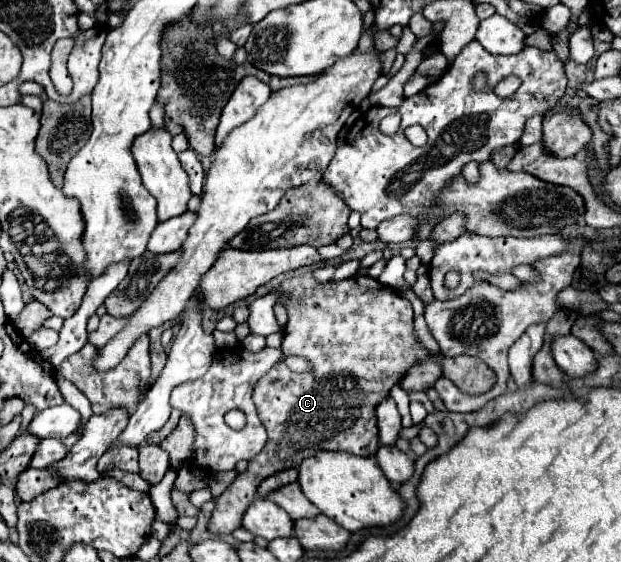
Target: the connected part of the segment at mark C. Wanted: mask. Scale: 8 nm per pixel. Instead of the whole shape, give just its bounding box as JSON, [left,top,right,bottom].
[209,273,429,537]

